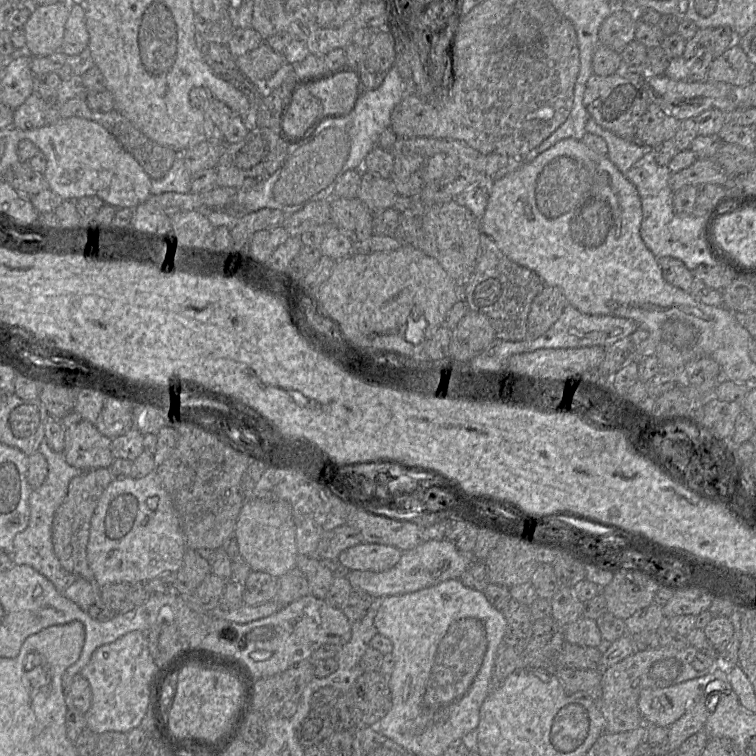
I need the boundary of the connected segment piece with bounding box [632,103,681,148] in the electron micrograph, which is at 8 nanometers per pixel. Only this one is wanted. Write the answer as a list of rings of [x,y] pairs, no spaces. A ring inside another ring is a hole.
[[[650,103],[637,125],[632,141],[655,148],[664,141],[673,140],[680,122],[659,105]]]

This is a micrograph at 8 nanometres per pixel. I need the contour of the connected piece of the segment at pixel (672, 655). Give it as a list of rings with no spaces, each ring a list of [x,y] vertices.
[[[688,645],[683,649],[659,647],[654,650],[635,651],[611,667],[602,668],[602,695],[597,703],[605,720],[604,733],[626,732],[644,724],[638,706],[639,696],[643,689],[669,687],[702,677],[711,673],[716,666],[714,659],[692,645]]]

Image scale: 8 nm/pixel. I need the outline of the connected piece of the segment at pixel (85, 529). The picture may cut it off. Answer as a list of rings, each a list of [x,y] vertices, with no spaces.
[[[108,468],[83,471],[69,483],[65,500],[55,513],[52,523],[52,542],[55,555],[62,567],[78,578],[94,581],[94,574],[87,560],[90,522],[98,501],[113,480]]]

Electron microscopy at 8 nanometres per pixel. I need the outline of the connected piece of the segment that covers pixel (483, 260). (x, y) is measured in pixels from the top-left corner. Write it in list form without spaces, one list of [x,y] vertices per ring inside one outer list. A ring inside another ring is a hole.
[[[481,232],[480,254],[470,281],[464,286],[464,301],[469,311],[485,315],[496,333],[496,339],[521,341],[527,337],[530,305],[545,284],[533,271],[508,259],[494,240]]]

